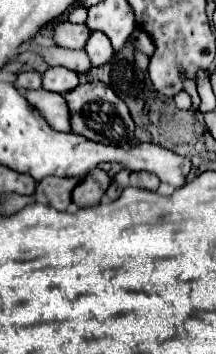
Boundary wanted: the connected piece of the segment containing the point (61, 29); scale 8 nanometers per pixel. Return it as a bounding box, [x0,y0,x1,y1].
[53,22,91,50]

